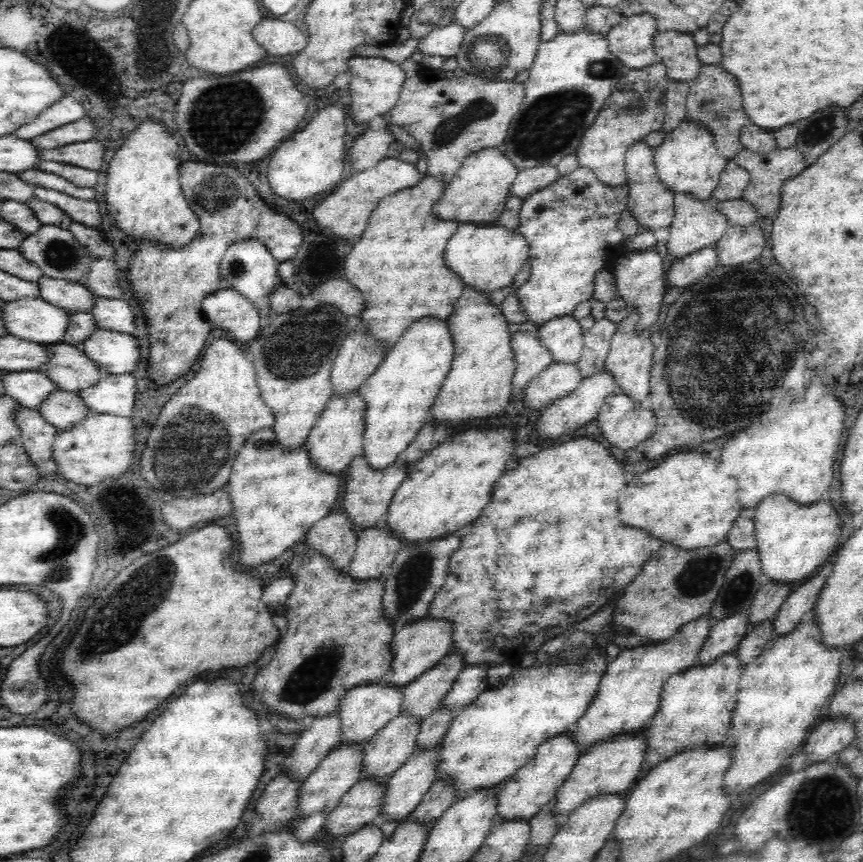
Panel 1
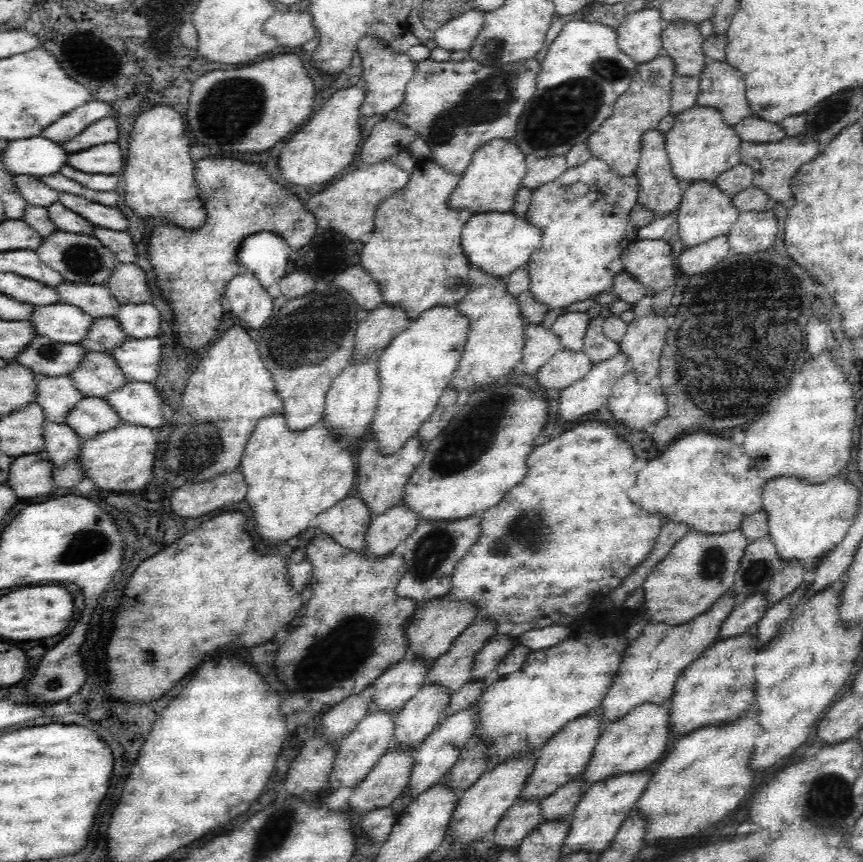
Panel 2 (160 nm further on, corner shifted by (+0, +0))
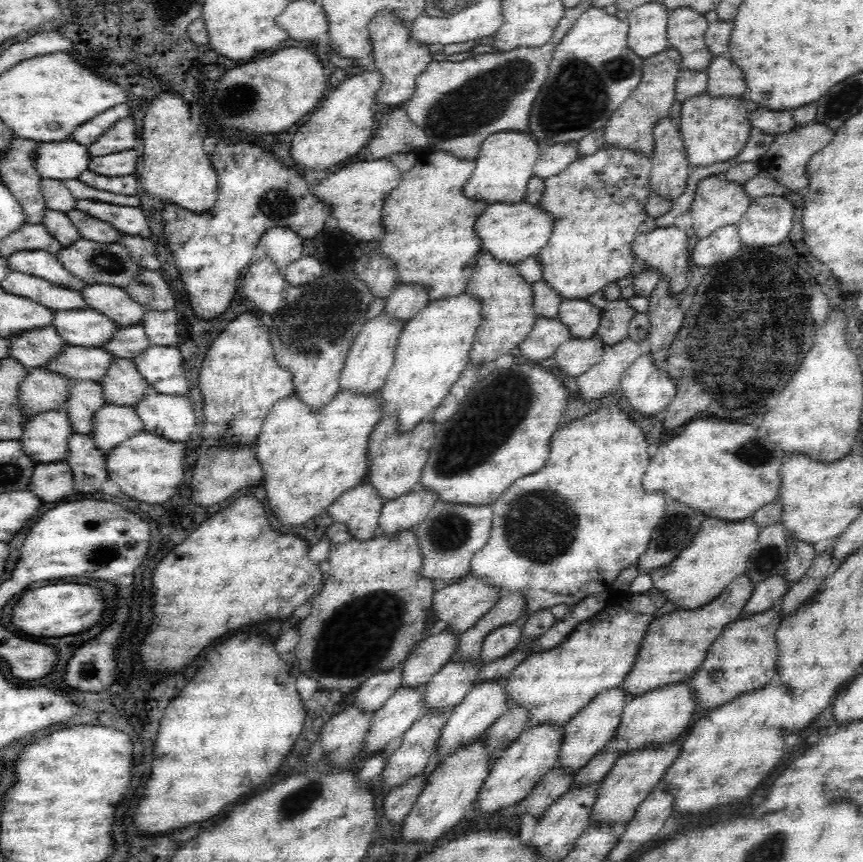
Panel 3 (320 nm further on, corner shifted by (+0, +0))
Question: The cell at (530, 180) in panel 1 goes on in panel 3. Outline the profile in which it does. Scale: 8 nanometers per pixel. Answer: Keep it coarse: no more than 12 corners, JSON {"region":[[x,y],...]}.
{"region":[[580,141],[542,149],[533,174],[544,179],[580,158]]}

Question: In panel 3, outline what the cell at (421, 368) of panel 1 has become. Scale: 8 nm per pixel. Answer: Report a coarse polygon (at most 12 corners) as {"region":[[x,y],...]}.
{"region":[[432,300],[406,322],[377,393],[412,430],[468,366],[481,300]]}

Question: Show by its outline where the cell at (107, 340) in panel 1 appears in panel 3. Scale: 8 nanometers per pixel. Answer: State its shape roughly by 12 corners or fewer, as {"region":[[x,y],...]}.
{"region":[[152,345],[132,360],[158,393],[191,393],[182,353]]}

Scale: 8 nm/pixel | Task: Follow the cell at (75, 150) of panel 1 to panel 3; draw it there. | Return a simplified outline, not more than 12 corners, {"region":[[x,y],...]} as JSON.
{"region":[[134,150],[92,157],[89,169],[102,176],[134,174]]}

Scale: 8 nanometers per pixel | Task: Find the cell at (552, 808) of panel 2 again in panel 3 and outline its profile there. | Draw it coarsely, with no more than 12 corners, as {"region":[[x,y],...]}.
{"region":[[614,740],[578,770],[571,786],[601,782],[622,756]]}

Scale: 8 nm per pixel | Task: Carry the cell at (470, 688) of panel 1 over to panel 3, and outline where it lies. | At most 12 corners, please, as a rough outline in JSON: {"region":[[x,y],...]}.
{"region":[[521,626],[494,628],[482,644],[481,661],[496,660],[520,640]]}

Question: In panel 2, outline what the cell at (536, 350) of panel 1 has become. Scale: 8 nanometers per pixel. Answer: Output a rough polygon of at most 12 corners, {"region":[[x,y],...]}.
{"region":[[526,324],[520,365],[534,374],[561,349],[551,328]]}

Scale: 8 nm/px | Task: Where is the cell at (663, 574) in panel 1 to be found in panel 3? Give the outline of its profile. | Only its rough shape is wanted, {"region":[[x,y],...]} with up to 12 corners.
{"region":[[707,517],[654,589],[694,610],[746,572],[760,530]]}

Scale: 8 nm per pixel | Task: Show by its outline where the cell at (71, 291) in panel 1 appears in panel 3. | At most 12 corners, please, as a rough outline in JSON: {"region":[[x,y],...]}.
{"region":[[107,284],[81,290],[90,308],[120,327],[140,325],[148,308]]}

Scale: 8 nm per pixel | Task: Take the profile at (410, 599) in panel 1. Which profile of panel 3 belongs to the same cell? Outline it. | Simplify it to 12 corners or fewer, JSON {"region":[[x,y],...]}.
{"region":[[434,503],[422,576],[450,585],[490,540],[493,504]]}

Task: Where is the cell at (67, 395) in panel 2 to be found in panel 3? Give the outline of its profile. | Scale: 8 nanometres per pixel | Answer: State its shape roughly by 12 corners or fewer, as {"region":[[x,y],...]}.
{"region":[[76,381],[69,391],[69,421],[93,438],[93,420],[108,404],[101,385]]}

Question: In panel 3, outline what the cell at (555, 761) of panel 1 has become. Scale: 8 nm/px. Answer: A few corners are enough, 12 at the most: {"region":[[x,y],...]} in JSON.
{"region":[[621,685],[566,725],[556,765],[586,766],[614,740],[629,700]]}

